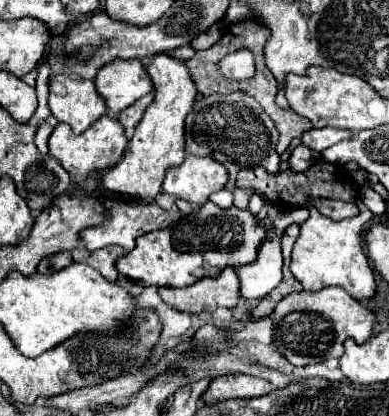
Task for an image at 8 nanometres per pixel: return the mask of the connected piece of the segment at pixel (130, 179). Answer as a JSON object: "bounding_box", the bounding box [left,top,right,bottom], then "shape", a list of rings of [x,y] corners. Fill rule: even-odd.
{"bounding_box":[103,54,197,200],"shape":[[[157,54],[147,74],[155,86],[155,98],[145,110],[135,134],[129,142],[129,156],[125,156],[115,168],[103,172],[103,188],[115,194],[131,196],[135,200],[155,200],[161,192],[165,170],[185,160],[185,116],[193,110],[197,88],[181,60]]]}

